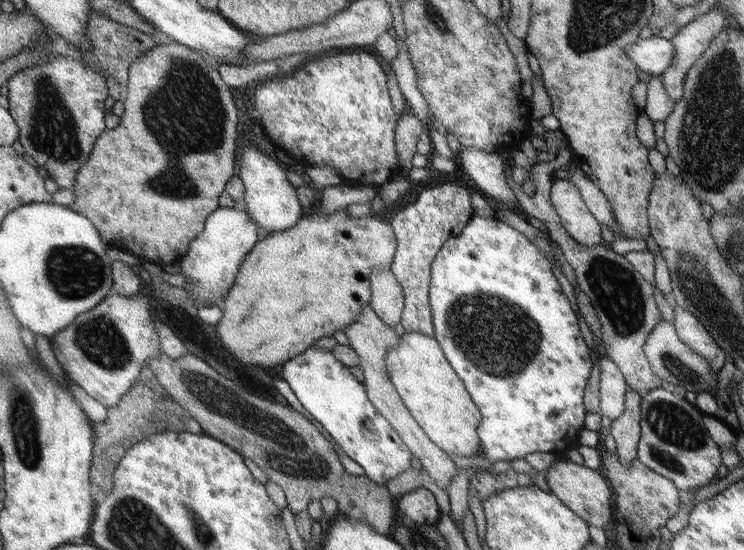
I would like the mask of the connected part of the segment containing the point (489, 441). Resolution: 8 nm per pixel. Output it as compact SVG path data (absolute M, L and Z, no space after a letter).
M478 215L473 216L460 235L445 242L432 262L430 304L435 326L434 339L439 341L443 347L443 352L451 363L451 367L461 378L467 391L471 393L472 400L475 401L479 411L483 414L479 426L479 438L480 444L484 447L482 447L480 454L484 460L488 460L492 465L499 460L524 458L526 454L532 454L536 451L551 452L561 456L578 445L578 436L574 436L574 434L578 434L578 430L584 426L587 407L584 404L584 394L586 386L589 384L590 368L592 368L590 352L588 352L588 346L580 334L576 314L572 312L566 295L562 294L562 290L560 290L556 276L552 274L552 267L550 262L542 256L542 252L534 244L531 244L521 232L514 230L505 222L498 222L498 219Z

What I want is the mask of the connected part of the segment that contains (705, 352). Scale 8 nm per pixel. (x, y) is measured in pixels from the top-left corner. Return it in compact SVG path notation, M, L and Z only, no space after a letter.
M673 304L673 307L675 315L673 324L684 344L708 360L708 364L712 366L709 368L712 373L720 373L726 362L727 354L714 342L710 333L696 317L680 306Z

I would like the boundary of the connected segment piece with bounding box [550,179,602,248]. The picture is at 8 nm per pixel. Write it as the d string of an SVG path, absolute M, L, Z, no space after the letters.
M556 179L551 186L550 200L559 213L563 227L580 245L600 246L600 224L583 200L583 193L567 179Z

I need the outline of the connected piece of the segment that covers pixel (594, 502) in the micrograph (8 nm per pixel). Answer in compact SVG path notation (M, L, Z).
M562 459L552 463L545 470L545 478L552 493L588 524L602 529L604 526L611 527L614 520L612 489L602 472L592 470L586 465L578 465L571 460Z

